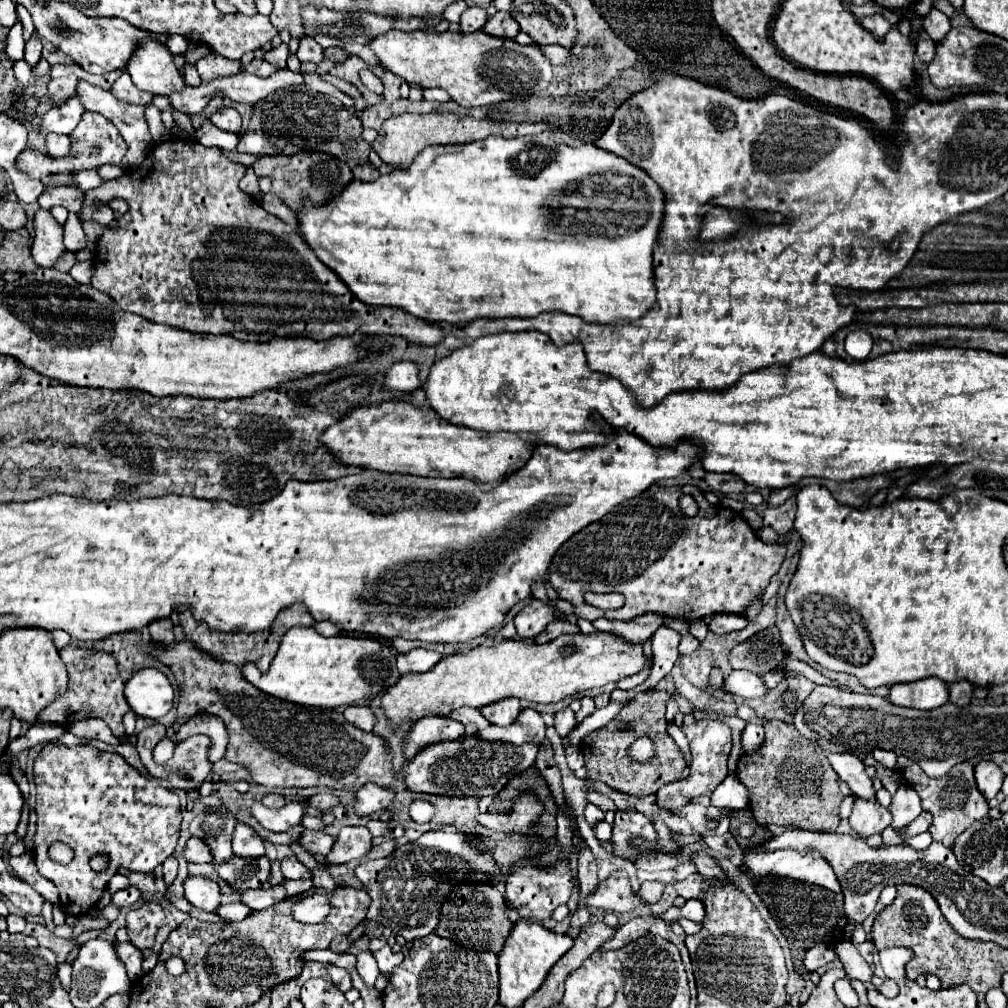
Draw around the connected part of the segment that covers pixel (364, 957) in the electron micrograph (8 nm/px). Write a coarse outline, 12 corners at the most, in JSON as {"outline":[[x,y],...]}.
{"outline":[[371,951],[357,955],[357,971],[365,985],[375,987],[381,973]]}

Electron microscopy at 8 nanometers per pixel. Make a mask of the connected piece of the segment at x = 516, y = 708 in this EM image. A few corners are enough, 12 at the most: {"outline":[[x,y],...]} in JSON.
{"outline":[[501,699],[481,709],[489,723],[511,725],[521,711],[519,699]]}

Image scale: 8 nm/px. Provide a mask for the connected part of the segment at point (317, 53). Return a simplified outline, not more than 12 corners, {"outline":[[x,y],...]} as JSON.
{"outline":[[303,37],[297,57],[301,63],[321,63],[323,47]]}

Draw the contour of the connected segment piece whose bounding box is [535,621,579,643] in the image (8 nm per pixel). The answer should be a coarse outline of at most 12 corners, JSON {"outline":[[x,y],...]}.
{"outline":[[551,621],[537,643],[547,643],[559,635],[575,635],[579,627],[569,621]]}

